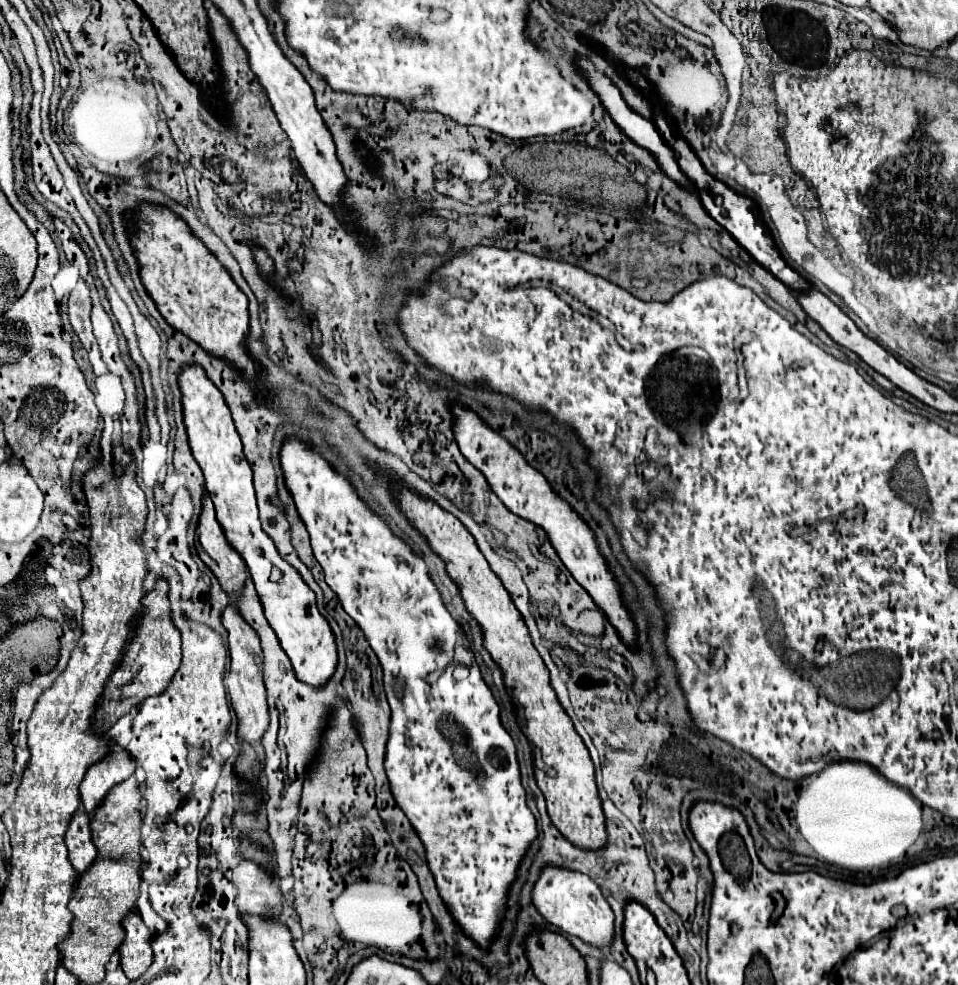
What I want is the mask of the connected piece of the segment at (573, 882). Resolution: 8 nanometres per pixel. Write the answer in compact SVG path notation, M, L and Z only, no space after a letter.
M545 865L539 873L539 879L533 885L531 899L537 911L545 917L545 921L559 927L563 933L575 935L585 943L597 947L607 947L607 943L611 943L615 919L613 911L605 901L601 889L597 887L597 883L593 883L587 875L555 865Z

